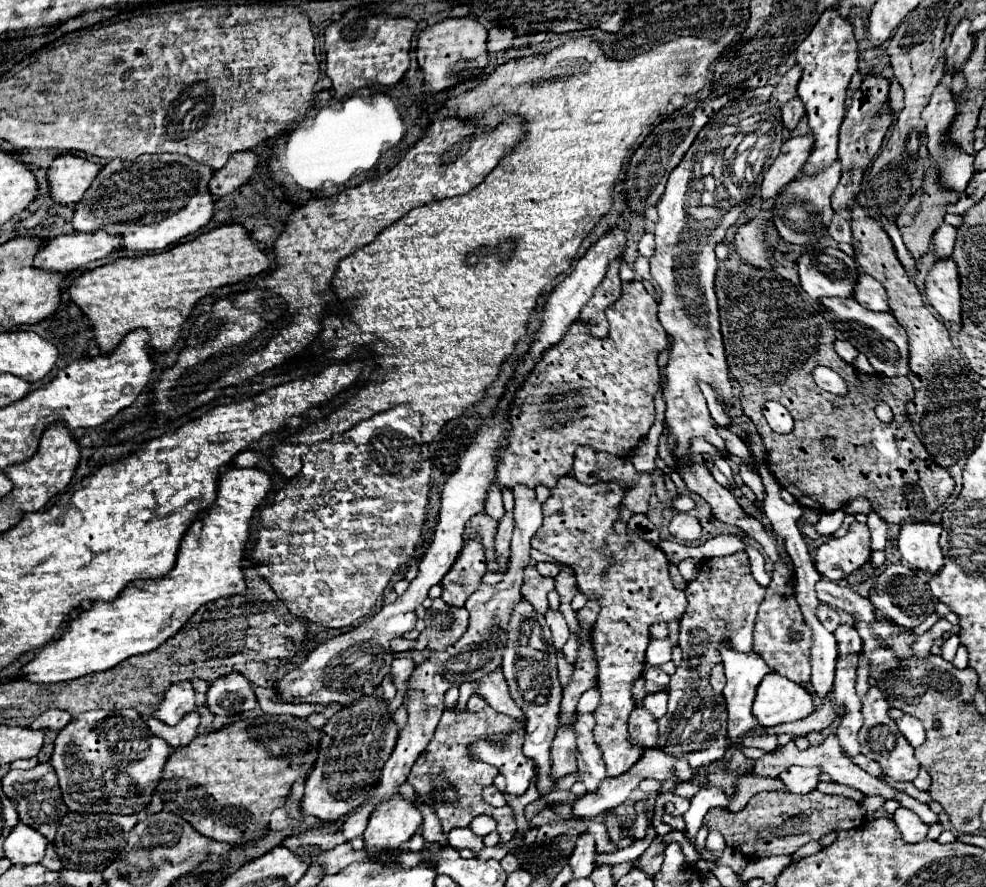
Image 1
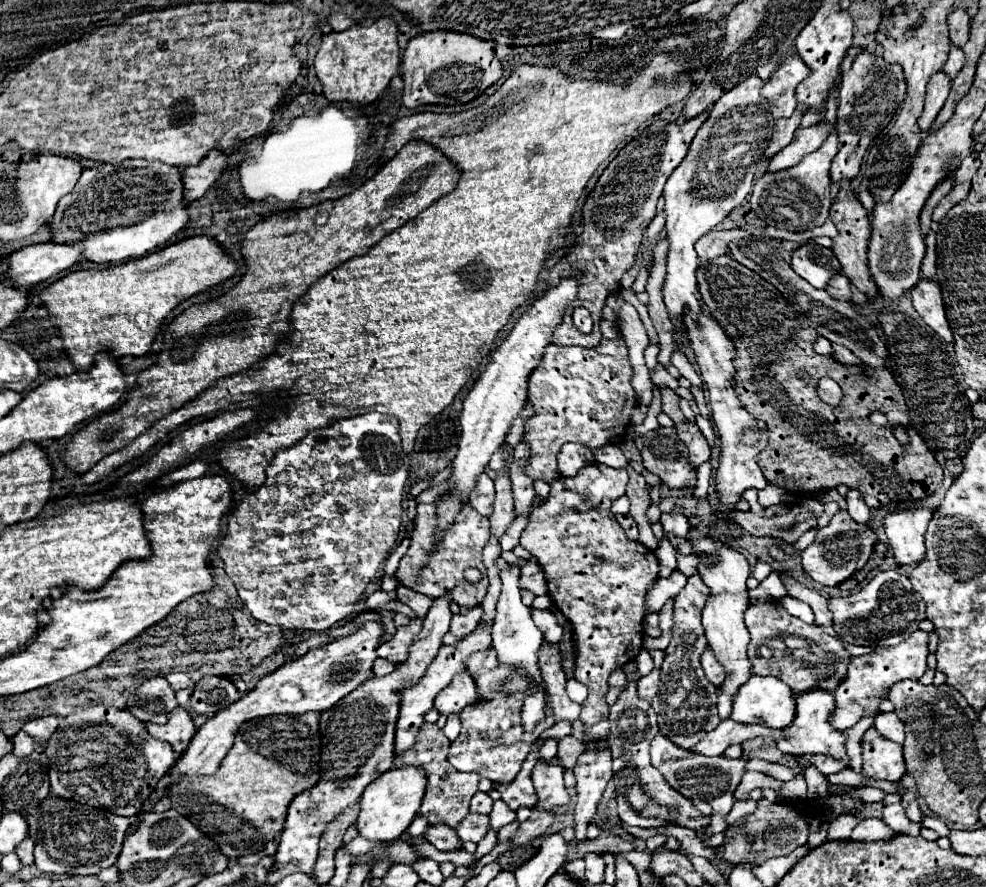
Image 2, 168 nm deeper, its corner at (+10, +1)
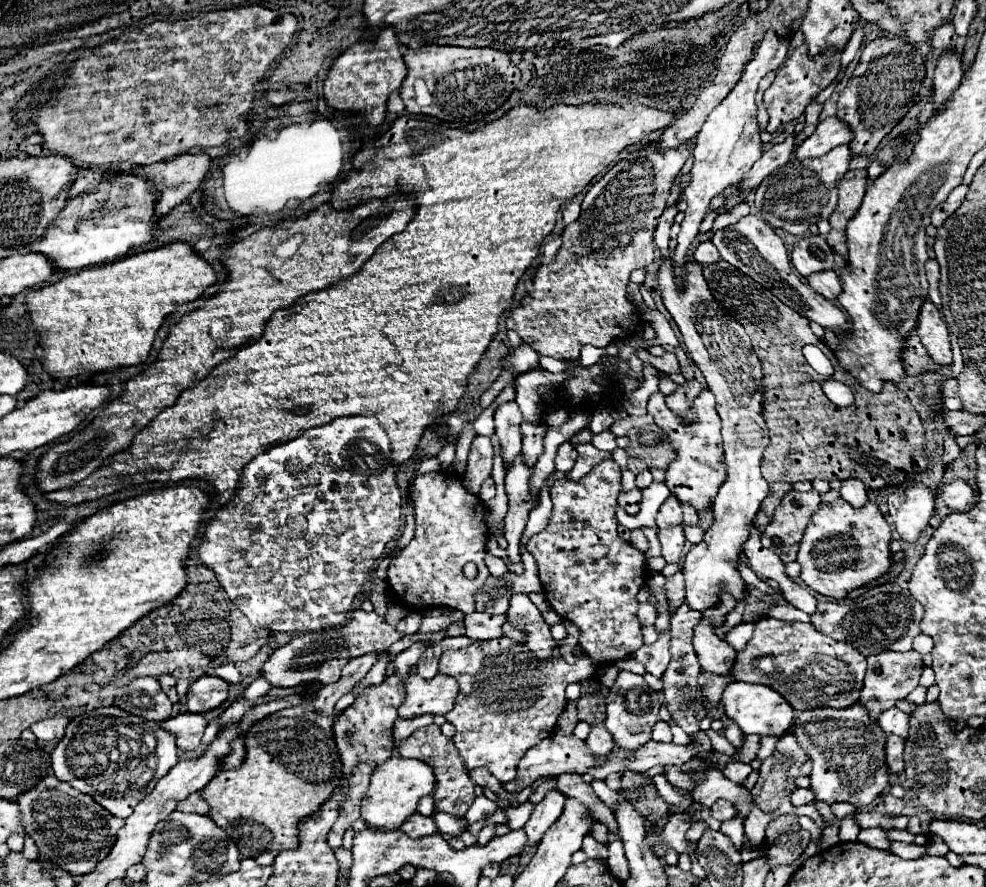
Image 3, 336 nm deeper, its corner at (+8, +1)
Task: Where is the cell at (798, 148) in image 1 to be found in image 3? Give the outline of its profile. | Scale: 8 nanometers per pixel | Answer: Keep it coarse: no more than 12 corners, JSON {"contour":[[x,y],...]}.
{"contour":[[825,118],[795,150],[797,160],[817,158],[853,140],[843,120]]}

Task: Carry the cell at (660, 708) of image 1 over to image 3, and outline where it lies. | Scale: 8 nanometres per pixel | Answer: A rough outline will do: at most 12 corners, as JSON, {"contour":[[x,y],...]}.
{"contour":[[669,630],[635,652],[649,674],[661,678],[671,660]]}

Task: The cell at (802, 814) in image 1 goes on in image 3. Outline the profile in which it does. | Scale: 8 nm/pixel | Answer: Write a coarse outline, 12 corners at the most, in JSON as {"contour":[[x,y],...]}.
{"contour":[[795,814],[767,826],[767,864],[793,864],[807,848],[809,832]]}

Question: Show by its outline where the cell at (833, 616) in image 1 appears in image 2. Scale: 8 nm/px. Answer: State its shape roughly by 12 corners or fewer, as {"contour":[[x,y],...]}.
{"contour":[[781,598],[781,604],[791,616],[807,624],[815,624],[809,604],[791,598]]}

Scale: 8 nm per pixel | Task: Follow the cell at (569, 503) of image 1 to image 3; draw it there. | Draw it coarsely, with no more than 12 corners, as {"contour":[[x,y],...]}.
{"contour":[[621,468],[551,488],[529,538],[551,608],[599,664],[643,646],[645,554],[617,534]]}

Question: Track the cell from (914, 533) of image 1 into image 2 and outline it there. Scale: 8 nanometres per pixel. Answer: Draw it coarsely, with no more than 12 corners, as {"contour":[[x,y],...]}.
{"contour":[[917,508],[885,518],[897,564],[925,560],[931,510]]}

